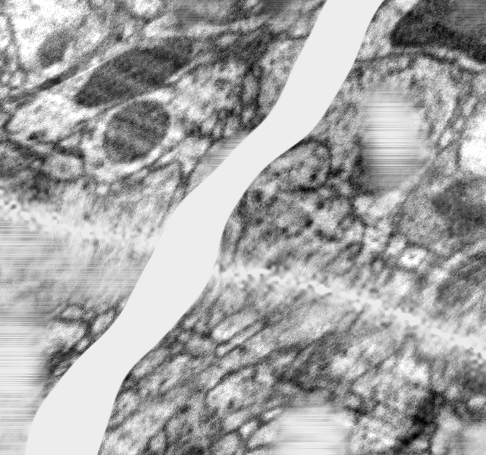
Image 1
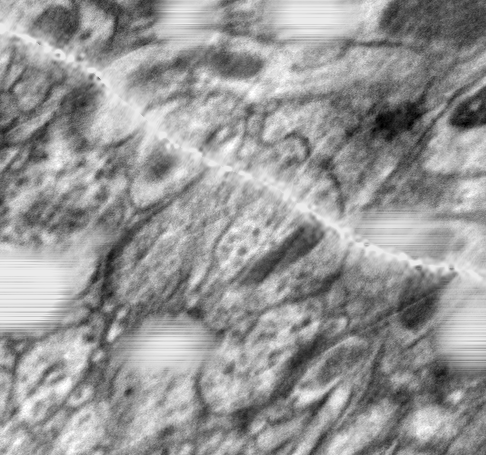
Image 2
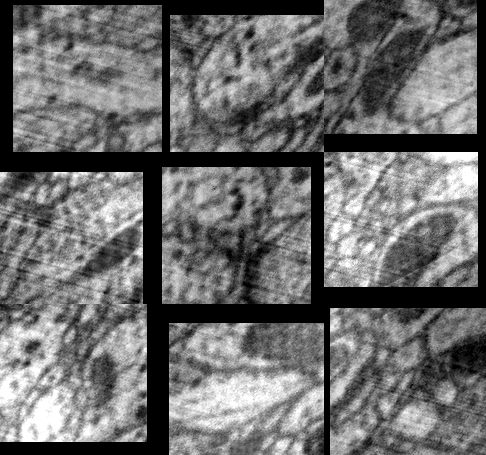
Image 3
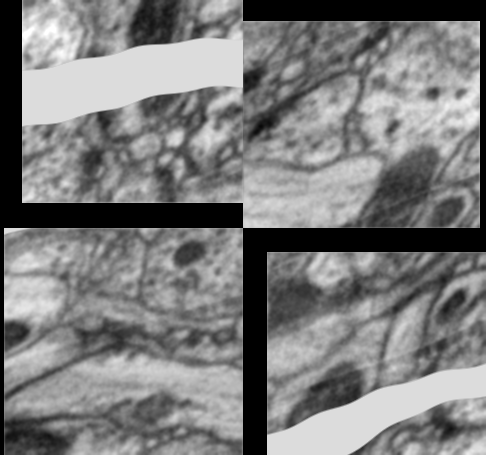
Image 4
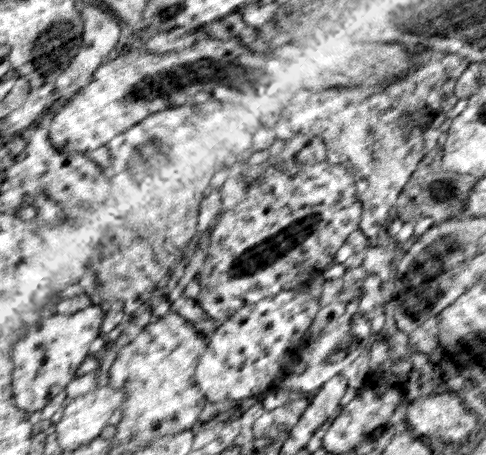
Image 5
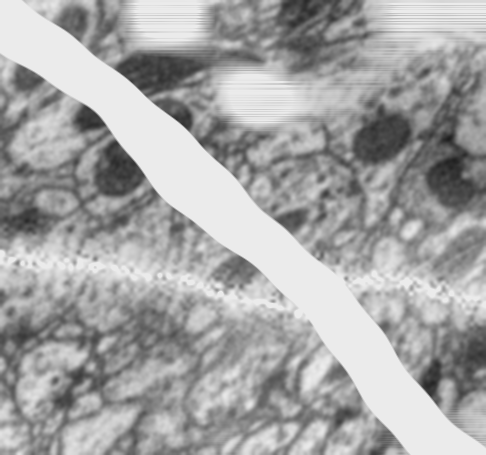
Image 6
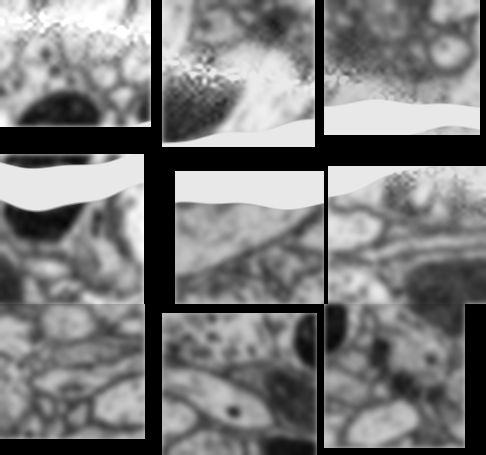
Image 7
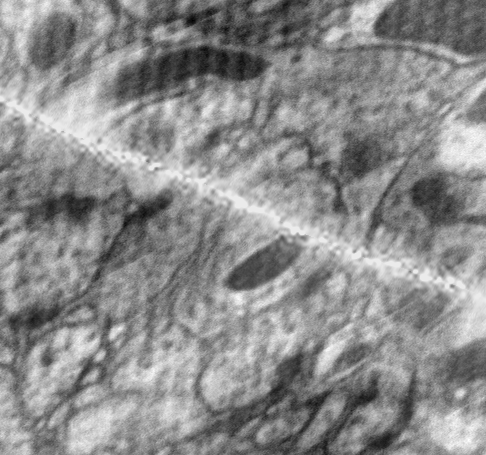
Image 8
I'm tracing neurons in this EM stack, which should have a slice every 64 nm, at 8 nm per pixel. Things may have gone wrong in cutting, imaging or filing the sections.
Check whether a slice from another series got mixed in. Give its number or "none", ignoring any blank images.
7

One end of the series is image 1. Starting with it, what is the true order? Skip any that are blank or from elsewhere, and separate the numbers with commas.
1, 6, 8, 5, 2, 3, 4

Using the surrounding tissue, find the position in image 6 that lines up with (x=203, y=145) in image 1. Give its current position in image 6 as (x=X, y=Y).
(x=233, y=135)

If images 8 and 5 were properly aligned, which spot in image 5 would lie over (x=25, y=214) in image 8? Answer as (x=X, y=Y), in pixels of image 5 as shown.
(x=9, y=216)

